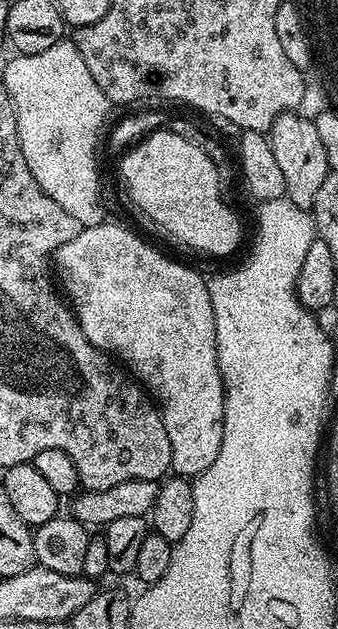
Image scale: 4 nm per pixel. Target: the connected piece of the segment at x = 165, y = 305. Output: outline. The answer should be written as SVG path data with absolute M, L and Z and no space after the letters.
M104 222L92 228L83 228L77 234L77 238L73 238L73 242L65 242L65 246L61 246L55 251L53 268L57 273L58 283L65 293L75 317L79 319L79 325L85 334L85 338L89 338L89 342L93 342L93 346L97 346L102 352L108 353L115 358L120 356L124 360L122 363L133 373L134 379L152 397L157 398L157 404L162 411L163 421L165 422L165 434L169 434L170 471L174 475L184 478L198 476L206 465L213 463L217 458L219 447L221 446L221 438L223 437L223 375L219 373L219 347L217 347L217 334L215 333L215 311L211 305L209 290L207 289L208 281L205 276L203 280L202 274L194 272L189 265L178 264L177 261L170 260L167 256L162 256L153 245L146 244L137 233L130 232L129 229L122 228L119 224L110 224L110 222Z

